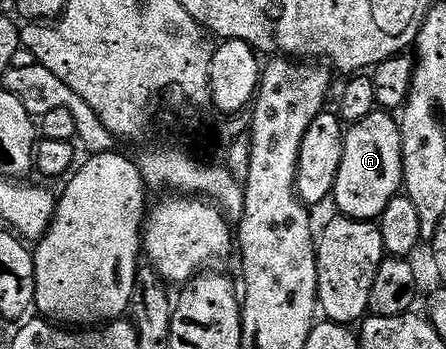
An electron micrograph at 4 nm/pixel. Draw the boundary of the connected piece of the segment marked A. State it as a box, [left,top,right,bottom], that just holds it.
[333,110,405,221]

